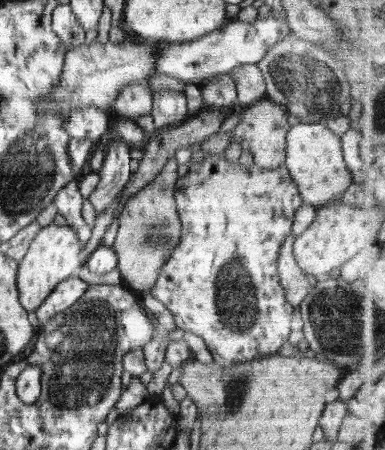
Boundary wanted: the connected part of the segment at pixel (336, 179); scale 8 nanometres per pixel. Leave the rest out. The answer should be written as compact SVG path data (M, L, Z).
M319 122L296 124L289 129L285 139L287 147L283 165L297 184L302 203L318 208L340 200L352 183L352 174L343 157L341 137L331 131L327 123Z

